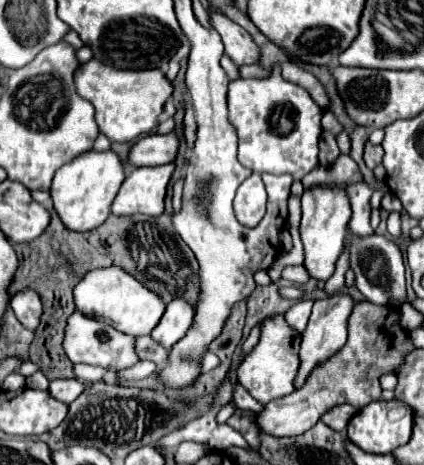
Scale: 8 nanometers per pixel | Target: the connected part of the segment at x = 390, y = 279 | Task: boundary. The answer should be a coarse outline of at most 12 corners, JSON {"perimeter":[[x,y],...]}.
{"perimeter":[[352,238],[350,268],[368,302],[406,302],[400,248]]}

